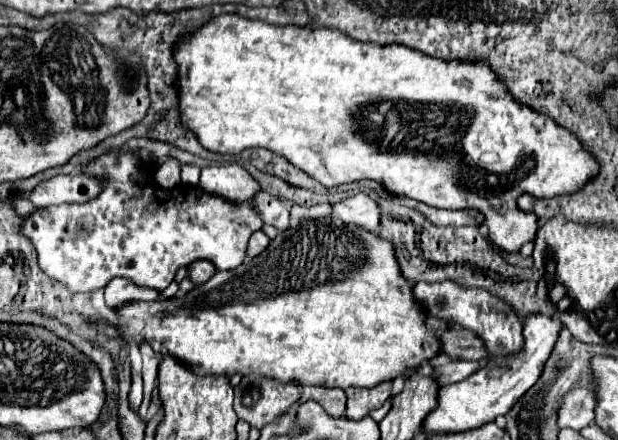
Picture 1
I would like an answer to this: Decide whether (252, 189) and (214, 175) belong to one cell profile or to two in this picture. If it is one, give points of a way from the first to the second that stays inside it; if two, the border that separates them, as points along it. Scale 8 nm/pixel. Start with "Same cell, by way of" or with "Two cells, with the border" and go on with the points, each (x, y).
Same cell, by way of (233, 184)

